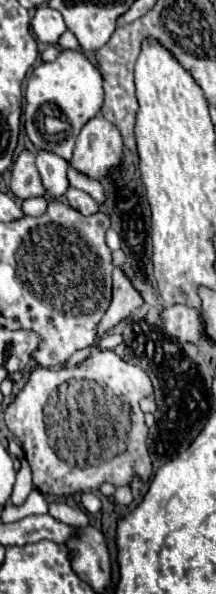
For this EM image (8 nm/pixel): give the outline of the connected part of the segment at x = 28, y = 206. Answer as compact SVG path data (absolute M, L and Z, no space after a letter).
M37 197L37 199L27 199L21 203L21 209L25 215L31 215L31 217L39 217L47 211L47 201L43 197Z

